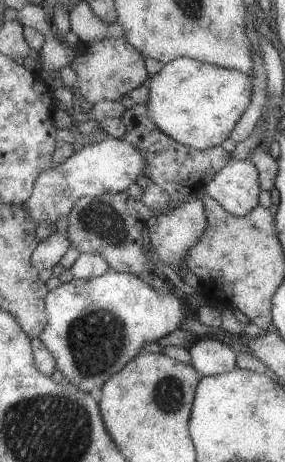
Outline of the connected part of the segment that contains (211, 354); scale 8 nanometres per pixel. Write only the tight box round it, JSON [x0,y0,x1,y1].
[190,338,236,376]

